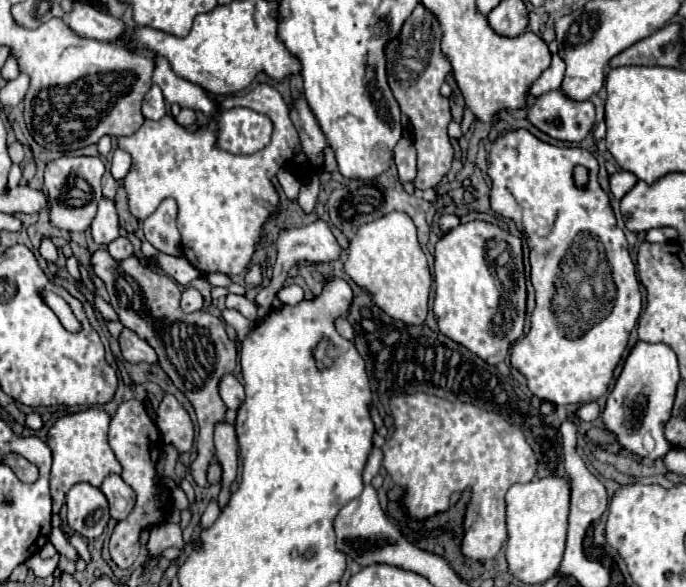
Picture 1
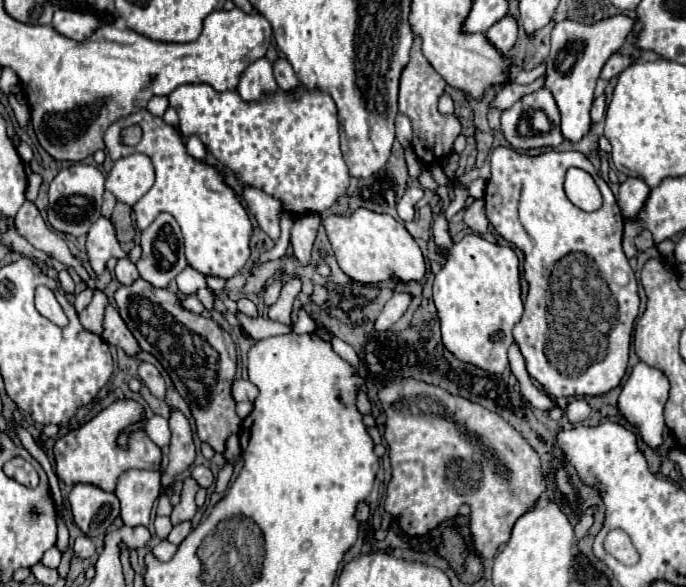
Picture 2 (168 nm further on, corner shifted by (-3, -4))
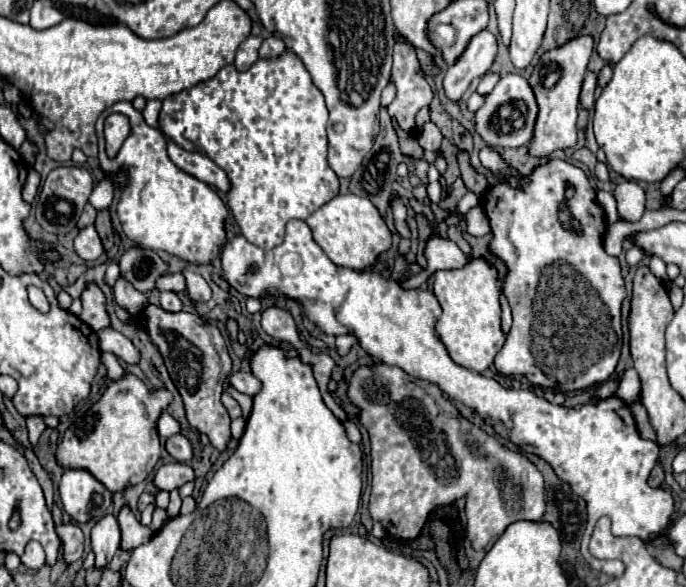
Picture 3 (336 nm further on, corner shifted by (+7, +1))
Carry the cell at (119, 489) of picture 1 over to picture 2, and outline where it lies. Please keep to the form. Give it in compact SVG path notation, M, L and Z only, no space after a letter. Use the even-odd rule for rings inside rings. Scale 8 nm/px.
M130 470L118 478L116 496L120 500L120 516L126 526L148 526L150 510L158 498L160 472Z

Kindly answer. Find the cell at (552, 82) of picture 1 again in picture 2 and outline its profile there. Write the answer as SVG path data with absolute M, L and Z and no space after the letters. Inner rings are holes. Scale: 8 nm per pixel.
M538 78L536 82L528 84L528 86L520 86L520 84L506 84L490 102L490 108L496 110L506 110L510 108L510 104L514 104L514 100L520 100L526 92L534 92L534 88L542 88L542 78Z

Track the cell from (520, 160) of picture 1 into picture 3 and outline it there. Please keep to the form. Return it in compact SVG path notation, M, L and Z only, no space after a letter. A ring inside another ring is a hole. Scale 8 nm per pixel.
M488 145L480 151L480 161L494 177L508 175L518 181L518 187L496 181L480 199L492 229L490 251L508 267L504 295L512 307L512 329L494 359L496 371L524 375L532 385L562 393L606 381L622 349L620 307L626 289L618 259L602 247L606 215L586 173L564 159L548 159L530 175L520 175ZM566 181L576 187L574 199L564 195ZM562 205L578 221L580 231L564 229L558 219Z

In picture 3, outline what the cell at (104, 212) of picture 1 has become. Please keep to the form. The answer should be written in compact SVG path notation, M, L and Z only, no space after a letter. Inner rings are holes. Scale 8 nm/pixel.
M88 225L78 231L78 235L74 239L74 249L84 261L96 261L104 253L100 235L94 225Z

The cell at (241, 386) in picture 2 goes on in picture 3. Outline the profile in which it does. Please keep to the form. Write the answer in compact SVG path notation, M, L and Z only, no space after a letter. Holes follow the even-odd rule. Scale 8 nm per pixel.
M242 371L232 373L232 375L228 377L228 383L230 383L236 391L240 391L240 393L244 393L244 395L250 395L250 397L254 397L254 395L260 391L260 387L262 387L262 383L260 383L252 373L242 373Z

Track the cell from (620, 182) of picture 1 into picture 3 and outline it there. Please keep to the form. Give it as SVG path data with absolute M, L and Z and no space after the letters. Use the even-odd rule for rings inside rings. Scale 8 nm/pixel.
M634 181L618 183L614 189L618 215L622 221L636 223L644 213L644 189Z

